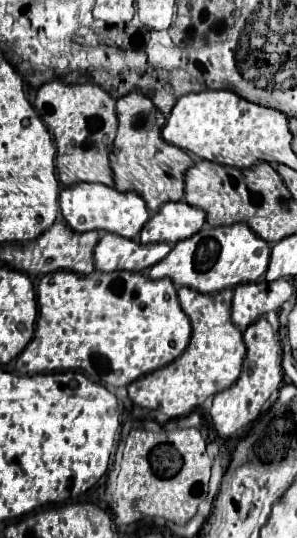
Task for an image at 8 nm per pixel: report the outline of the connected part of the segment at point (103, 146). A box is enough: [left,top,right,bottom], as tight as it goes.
[33,81,117,187]

